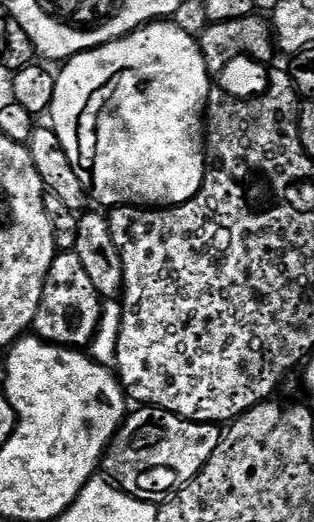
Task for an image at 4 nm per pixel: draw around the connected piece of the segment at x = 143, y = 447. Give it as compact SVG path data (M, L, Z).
M136 407L124 418L116 437L109 443L102 462L107 476L120 490L139 501L163 503L186 483L200 474L202 467L218 451L222 436L219 424L191 421L170 411L151 407Z

